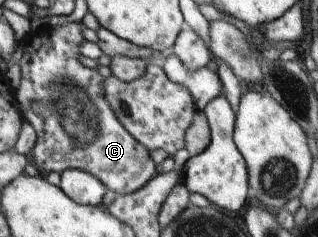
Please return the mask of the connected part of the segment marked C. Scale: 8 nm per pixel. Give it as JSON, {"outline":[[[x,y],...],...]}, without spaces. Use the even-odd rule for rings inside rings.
{"outline":[[[81,20],[53,27],[40,25],[35,32],[29,31],[23,37],[26,52],[19,60],[21,79],[16,90],[16,98],[22,115],[32,124],[36,132],[32,157],[35,166],[41,172],[56,171],[62,174],[69,168],[77,168],[92,173],[117,195],[130,194],[145,188],[159,174],[160,167],[151,159],[150,149],[131,135],[111,107],[105,93],[106,79],[103,75],[96,69],[85,67],[79,61],[79,55],[82,55],[80,47],[87,41],[84,36],[85,28]]]}

